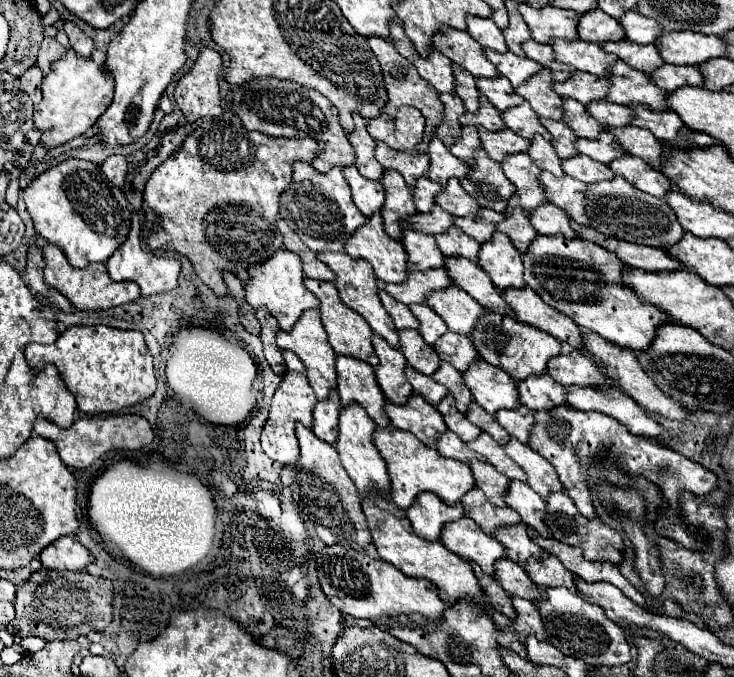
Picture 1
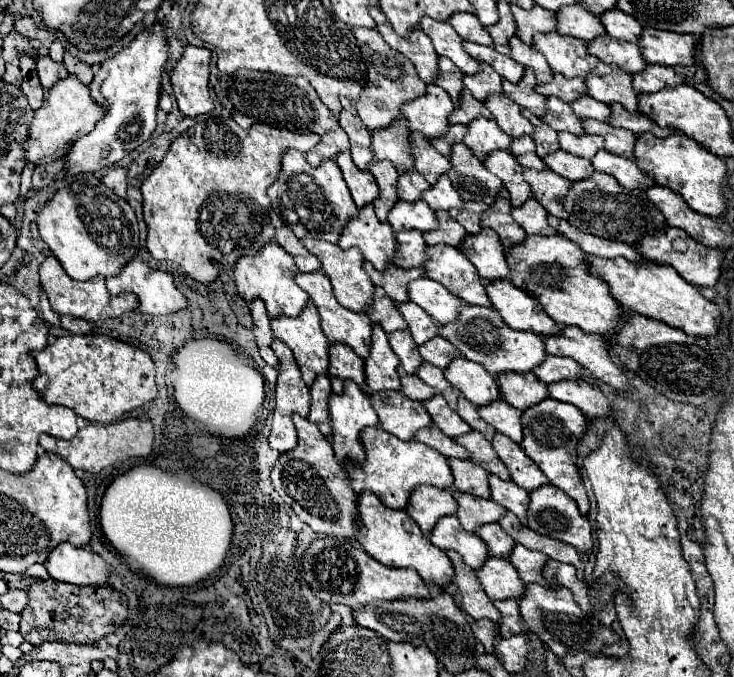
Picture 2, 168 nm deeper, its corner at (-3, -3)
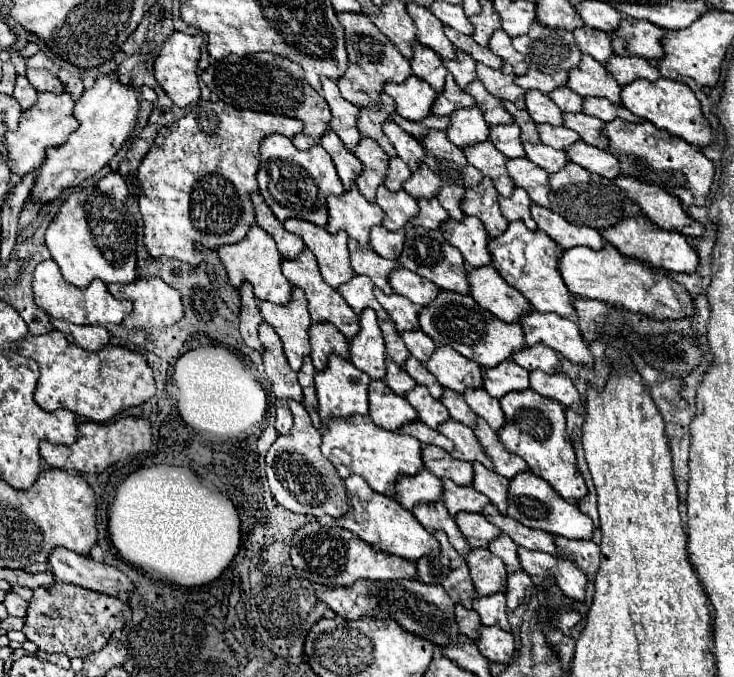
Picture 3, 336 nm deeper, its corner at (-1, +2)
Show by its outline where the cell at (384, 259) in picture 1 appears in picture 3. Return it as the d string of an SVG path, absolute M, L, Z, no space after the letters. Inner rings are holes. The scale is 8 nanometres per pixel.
M351 186L351 190L347 190L341 196L329 194L327 210L329 210L329 224L325 226L325 230L329 232L345 230L361 246L367 246L369 230L375 224L381 224L385 216L377 204L367 202L365 196L359 194L357 186Z

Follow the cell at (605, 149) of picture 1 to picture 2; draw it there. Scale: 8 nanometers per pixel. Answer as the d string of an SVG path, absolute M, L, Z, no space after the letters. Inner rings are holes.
M559 133L559 147L571 155L593 159L597 155L597 151L605 149L605 143L603 143L603 137L599 137L599 135L577 137L571 133Z

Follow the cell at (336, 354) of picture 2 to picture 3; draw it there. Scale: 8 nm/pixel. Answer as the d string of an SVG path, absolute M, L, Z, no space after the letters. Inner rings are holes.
M313 322L309 328L309 344L311 344L311 360L317 370L327 366L329 354L339 354L347 358L347 338L329 322Z

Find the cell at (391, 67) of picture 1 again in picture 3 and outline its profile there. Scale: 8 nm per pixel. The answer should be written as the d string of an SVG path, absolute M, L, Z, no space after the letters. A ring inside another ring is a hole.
M339 12L337 14L339 18L339 24L343 26L345 30L345 46L347 46L347 56L349 56L349 62L347 62L347 72L337 80L337 86L341 90L341 94L353 102L355 106L375 106L381 98L381 92L383 92L383 82L403 82L409 74L411 74L411 66L409 66L409 60L403 58L397 48L389 42L389 38L385 34L381 34L381 30L361 12Z

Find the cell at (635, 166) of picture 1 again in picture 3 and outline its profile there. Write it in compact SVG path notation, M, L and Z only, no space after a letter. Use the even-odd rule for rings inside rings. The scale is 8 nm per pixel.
M581 140L573 142L567 150L565 150L569 162L583 166L585 170L605 176L605 178L617 178L619 176L619 168L617 168L617 158L613 158L613 154L609 154L607 150L589 146Z

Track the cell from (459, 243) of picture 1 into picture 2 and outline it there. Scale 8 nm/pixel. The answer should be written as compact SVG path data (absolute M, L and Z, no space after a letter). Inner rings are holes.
M437 211L437 215L439 215L439 229L425 233L425 241L429 245L445 243L445 245L459 247L467 237L467 231L447 211Z

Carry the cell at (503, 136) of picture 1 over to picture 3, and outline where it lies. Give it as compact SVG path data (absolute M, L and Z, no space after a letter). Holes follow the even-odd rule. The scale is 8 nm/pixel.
M477 106L459 108L449 118L451 118L451 124L449 124L449 130L445 130L445 134L455 146L463 148L463 146L469 146L471 142L487 140L489 126L481 118L481 110L477 110Z

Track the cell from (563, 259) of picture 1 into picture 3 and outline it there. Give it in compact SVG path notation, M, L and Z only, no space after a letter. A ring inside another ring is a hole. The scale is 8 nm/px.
M519 220L509 222L507 230L501 236L489 238L487 248L491 254L491 264L495 266L499 276L509 286L519 290L537 312L555 312L561 318L575 320L573 294L567 292L567 286L557 270L557 262L563 250L551 238L547 238L543 230L529 230Z

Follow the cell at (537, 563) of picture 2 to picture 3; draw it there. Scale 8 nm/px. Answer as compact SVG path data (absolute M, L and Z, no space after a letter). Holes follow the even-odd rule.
M501 534L501 536L497 536L495 540L491 540L487 548L491 550L491 554L495 554L497 558L503 560L507 572L517 572L517 570L521 570L519 558L517 558L517 554L515 554L515 552L517 552L517 546L511 542L511 538L509 538L507 534Z

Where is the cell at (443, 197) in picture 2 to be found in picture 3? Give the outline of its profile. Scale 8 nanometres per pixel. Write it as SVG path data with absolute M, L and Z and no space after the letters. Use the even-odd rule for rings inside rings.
M421 164L419 170L413 172L413 176L403 184L403 190L409 192L413 198L433 198L439 188L441 180L425 164Z

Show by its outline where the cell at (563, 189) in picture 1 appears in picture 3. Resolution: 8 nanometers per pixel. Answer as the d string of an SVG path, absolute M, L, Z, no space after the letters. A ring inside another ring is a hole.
M527 158L507 160L505 166L515 186L525 188L529 198L539 206L549 206L549 190L547 190L549 176L545 170L533 166L533 162L529 162Z

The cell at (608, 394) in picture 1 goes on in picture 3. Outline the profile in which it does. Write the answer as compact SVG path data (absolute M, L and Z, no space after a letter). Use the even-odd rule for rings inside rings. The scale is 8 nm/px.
M533 370L529 372L529 388L545 398L559 402L561 406L571 406L579 400L579 392L575 390L571 378L563 372L545 374L541 370Z

